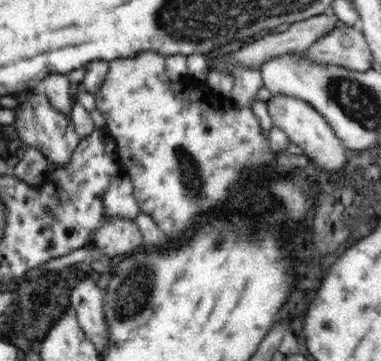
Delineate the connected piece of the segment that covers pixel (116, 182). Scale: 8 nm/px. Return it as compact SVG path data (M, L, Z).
M116 173L103 198L102 219L129 218L136 221L139 212L131 178L127 173Z

